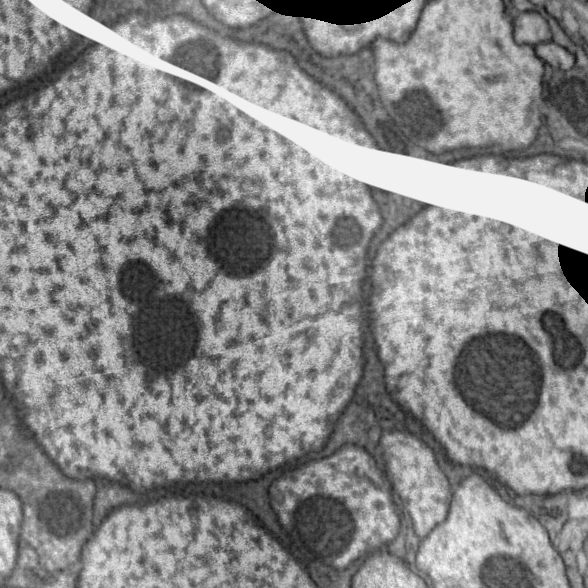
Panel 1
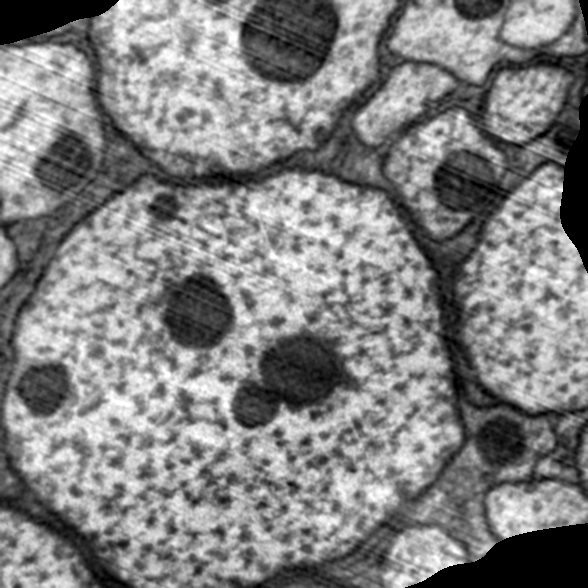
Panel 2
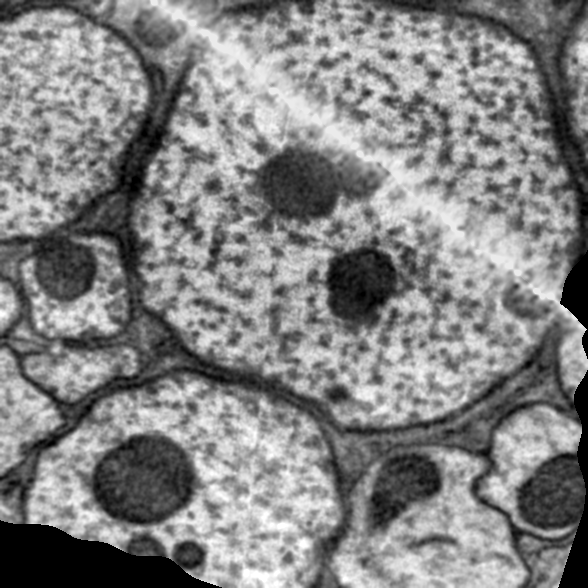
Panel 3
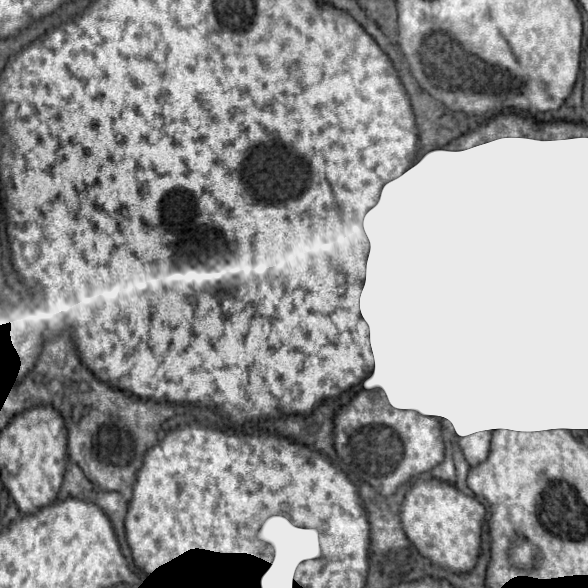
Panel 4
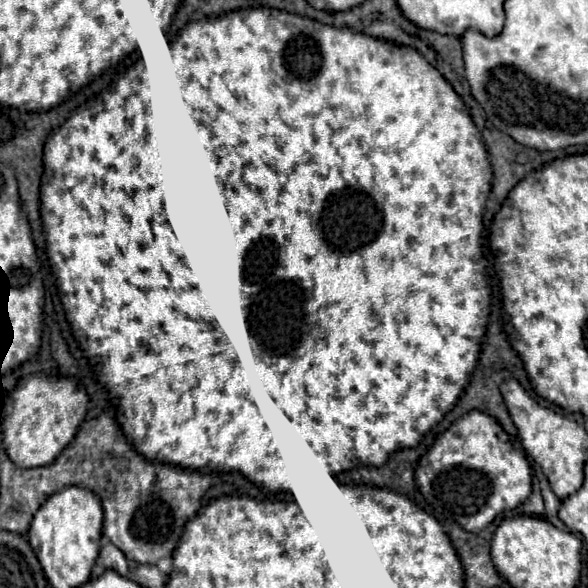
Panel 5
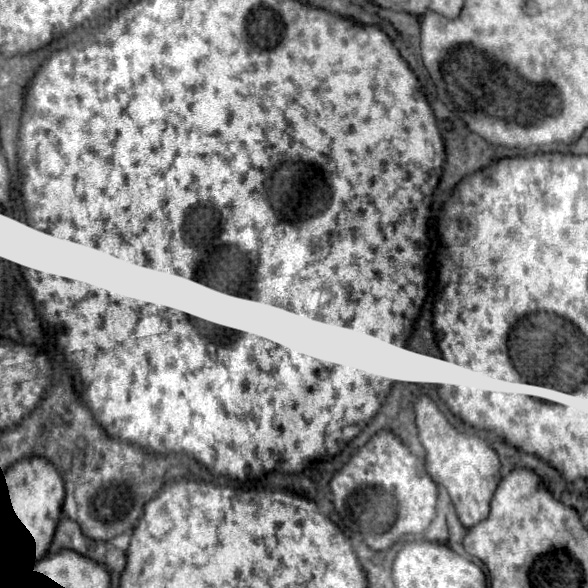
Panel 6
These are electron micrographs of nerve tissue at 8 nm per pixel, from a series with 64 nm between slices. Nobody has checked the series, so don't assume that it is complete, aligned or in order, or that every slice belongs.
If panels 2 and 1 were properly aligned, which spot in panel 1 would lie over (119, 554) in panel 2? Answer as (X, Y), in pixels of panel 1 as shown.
(19, 123)

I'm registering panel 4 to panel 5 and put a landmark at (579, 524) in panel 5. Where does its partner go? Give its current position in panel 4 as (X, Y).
(489, 494)

